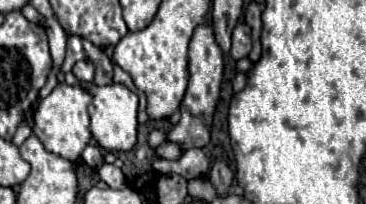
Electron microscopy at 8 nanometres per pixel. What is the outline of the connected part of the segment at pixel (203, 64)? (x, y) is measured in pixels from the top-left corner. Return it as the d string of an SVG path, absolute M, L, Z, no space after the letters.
M200 23L194 29L194 35L190 39L190 83L186 89L186 95L180 103L182 119L174 129L168 133L168 141L180 143L182 149L188 147L204 147L210 141L210 125L212 125L212 113L218 103L220 95L220 83L224 73L224 53L220 45L216 43L216 37L212 33L212 23Z

